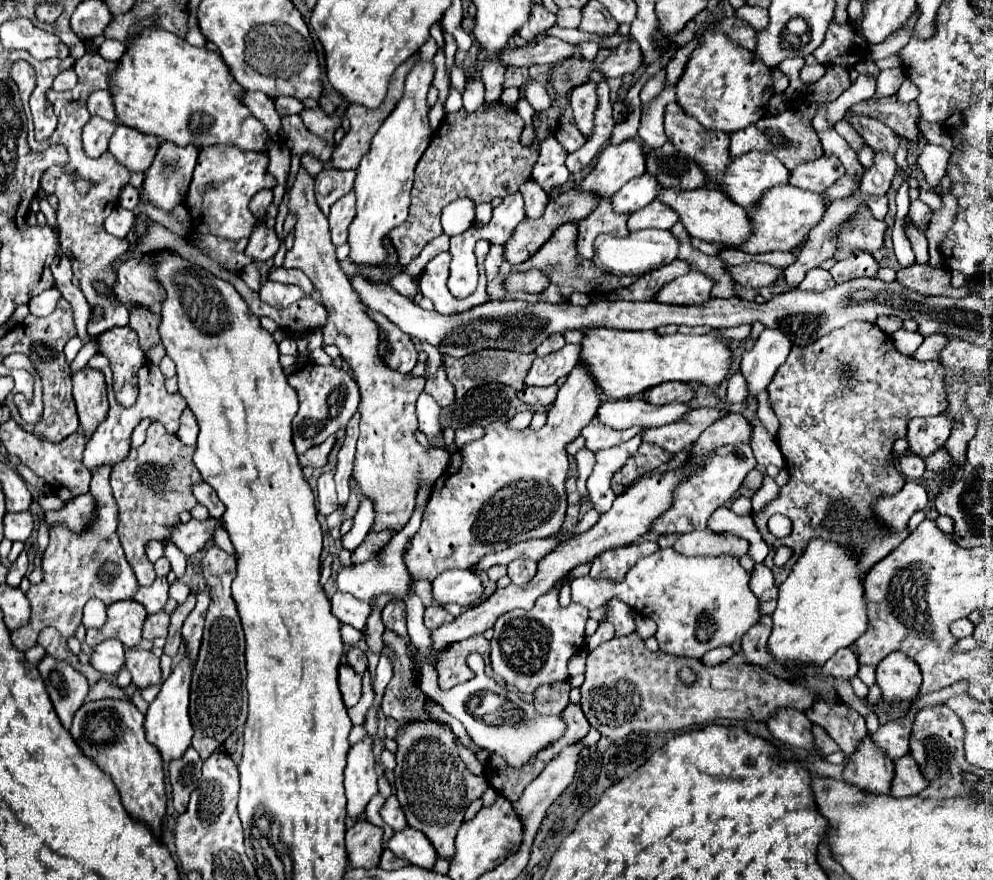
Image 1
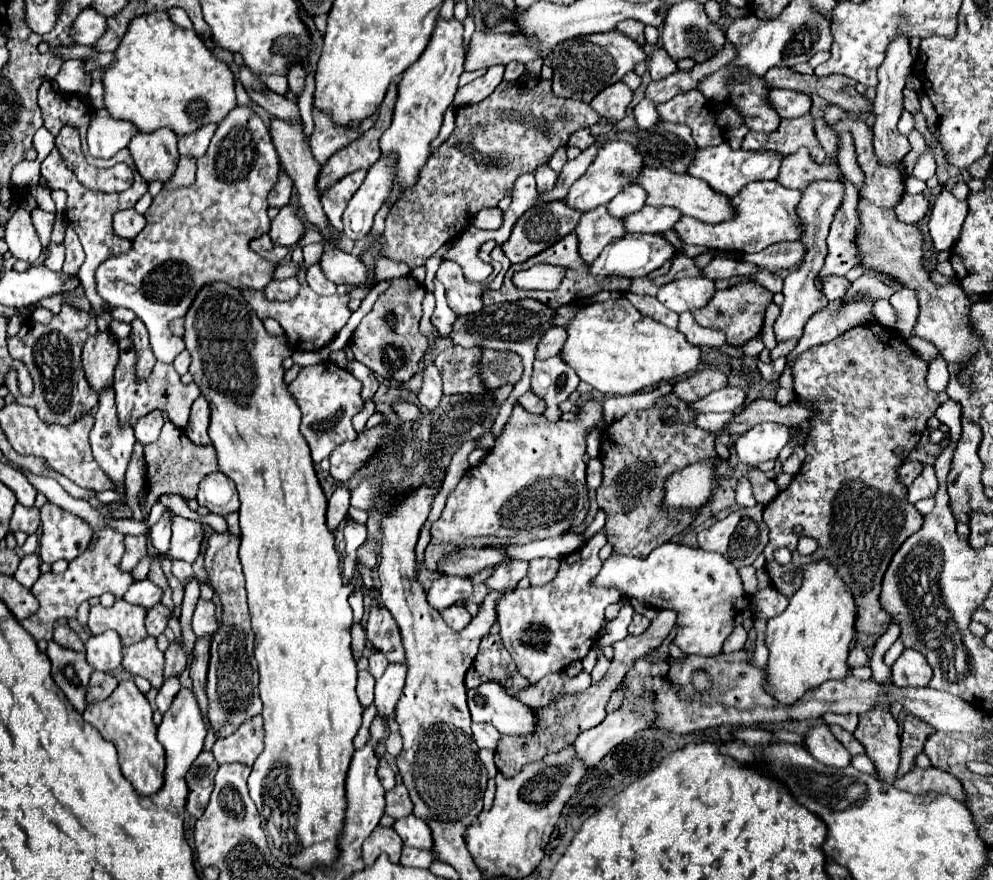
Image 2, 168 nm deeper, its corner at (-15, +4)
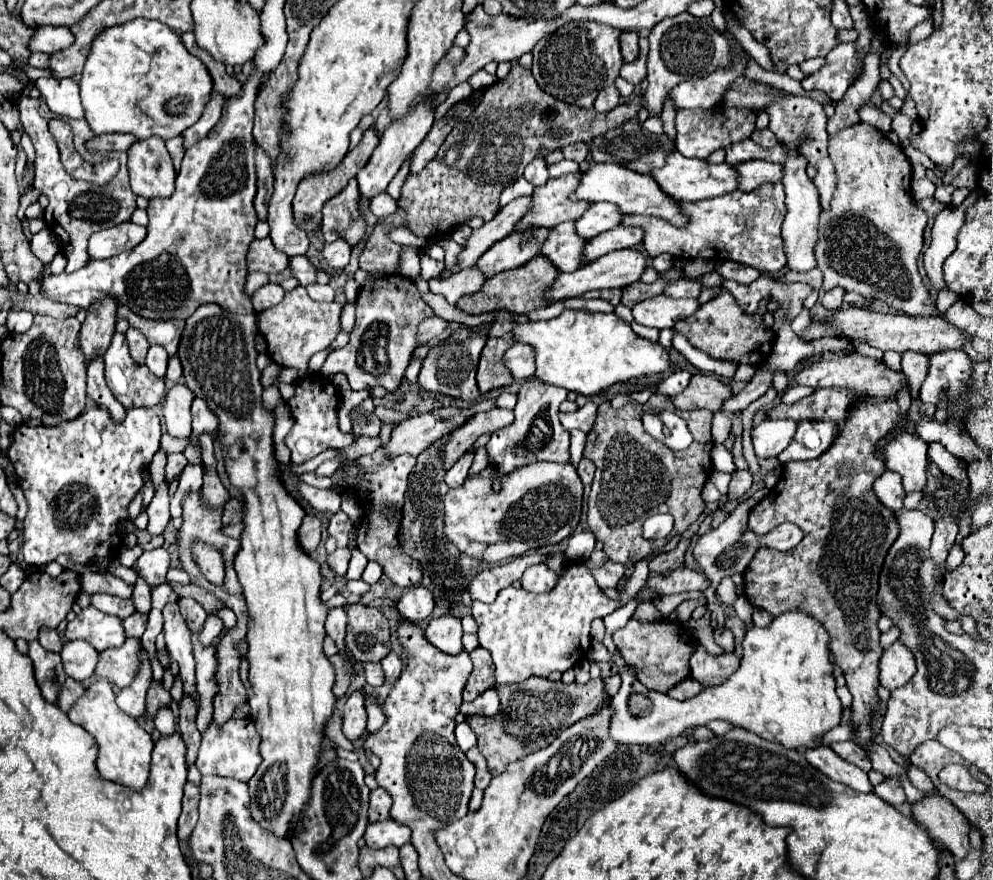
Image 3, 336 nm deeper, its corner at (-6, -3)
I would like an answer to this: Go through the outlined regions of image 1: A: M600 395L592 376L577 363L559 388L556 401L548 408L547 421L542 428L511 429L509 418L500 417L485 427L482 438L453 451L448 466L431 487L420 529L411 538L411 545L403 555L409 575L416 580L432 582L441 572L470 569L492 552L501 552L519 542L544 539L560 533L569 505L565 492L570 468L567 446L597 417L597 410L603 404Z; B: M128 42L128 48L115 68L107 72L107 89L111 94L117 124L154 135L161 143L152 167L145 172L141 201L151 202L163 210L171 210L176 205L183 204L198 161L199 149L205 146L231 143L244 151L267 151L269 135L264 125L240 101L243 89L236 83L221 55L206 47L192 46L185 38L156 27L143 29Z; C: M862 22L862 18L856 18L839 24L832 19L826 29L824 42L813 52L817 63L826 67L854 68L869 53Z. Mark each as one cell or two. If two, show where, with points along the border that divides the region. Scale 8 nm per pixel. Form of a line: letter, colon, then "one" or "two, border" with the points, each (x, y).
A: one
B: two, border (160, 142), (165, 140), (180, 146), (192, 143), (198, 149)
C: one

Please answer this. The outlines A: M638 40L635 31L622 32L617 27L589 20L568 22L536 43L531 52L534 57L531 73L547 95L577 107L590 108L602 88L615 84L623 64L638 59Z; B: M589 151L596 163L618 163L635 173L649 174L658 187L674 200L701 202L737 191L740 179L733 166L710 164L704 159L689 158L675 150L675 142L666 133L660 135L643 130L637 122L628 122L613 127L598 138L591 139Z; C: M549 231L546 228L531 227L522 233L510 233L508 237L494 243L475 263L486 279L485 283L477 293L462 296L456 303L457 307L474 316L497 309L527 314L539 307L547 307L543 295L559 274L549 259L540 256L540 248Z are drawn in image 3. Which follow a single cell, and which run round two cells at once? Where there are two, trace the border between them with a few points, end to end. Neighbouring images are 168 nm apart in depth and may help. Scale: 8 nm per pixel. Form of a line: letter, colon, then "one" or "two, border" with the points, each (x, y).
A: two, border (622, 32), (619, 35), (618, 44), (623, 63)
B: two, border (674, 150), (666, 157), (660, 167), (648, 173)
C: two, border (539, 255), (537, 254), (515, 268), (501, 270), (486, 279)

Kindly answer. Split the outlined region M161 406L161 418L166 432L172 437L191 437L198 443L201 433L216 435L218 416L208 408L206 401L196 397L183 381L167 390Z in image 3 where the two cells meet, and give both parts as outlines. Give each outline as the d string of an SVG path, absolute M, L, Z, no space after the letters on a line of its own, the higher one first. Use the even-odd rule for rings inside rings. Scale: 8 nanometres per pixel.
M183 381L167 390L167 394L161 402L160 415L165 423L166 432L172 437L176 437L176 439L191 437L191 405L195 397L195 393Z
M195 397L191 405L192 411L192 434L191 438L198 443L201 433L211 433L216 435L219 419L214 411L208 408L206 401L200 397Z

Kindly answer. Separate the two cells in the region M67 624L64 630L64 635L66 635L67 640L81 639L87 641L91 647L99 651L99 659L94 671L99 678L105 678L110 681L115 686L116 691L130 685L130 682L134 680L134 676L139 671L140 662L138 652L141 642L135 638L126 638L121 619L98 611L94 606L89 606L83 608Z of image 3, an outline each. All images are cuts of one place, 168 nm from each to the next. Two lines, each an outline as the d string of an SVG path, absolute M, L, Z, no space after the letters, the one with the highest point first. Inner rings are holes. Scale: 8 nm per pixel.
M94 606L83 608L67 624L64 630L67 640L87 641L99 652L120 647L127 639L122 620L98 611Z
M127 638L122 646L99 652L94 673L99 678L110 681L116 691L127 687L139 671L140 646L138 639Z

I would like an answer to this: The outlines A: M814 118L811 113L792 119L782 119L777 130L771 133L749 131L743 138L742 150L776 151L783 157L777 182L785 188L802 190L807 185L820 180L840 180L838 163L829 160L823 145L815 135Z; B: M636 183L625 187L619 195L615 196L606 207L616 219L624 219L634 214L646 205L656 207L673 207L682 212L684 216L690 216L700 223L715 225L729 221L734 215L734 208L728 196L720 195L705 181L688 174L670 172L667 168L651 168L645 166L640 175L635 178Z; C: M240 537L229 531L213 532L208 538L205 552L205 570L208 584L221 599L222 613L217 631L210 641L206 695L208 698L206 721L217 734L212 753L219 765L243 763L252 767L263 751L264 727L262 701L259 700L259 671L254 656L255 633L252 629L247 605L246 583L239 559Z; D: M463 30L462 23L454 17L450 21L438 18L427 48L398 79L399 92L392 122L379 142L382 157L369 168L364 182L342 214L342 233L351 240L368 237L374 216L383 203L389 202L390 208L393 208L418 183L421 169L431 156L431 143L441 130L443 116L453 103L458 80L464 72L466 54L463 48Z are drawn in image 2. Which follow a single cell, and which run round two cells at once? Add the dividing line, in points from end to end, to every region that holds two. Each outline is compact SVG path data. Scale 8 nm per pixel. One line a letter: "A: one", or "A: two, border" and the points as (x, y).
A: two, border (783, 157), (794, 153), (800, 147), (804, 147), (816, 162), (821, 163), (828, 160)
B: two, border (635, 183), (646, 192), (646, 204)
C: two, border (261, 715), (257, 714), (250, 717), (230, 734), (218, 739)
D: two, border (382, 157), (386, 158), (389, 156), (393, 160), (393, 176), (387, 194), (388, 201)

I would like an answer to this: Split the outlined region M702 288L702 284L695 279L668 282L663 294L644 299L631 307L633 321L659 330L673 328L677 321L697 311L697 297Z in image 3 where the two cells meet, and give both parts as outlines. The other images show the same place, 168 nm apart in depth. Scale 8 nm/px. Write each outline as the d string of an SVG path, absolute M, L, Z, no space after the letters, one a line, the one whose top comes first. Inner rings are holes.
M695 279L676 280L666 284L663 294L673 298L697 299L701 294L702 288L702 284Z
M661 294L644 299L631 308L634 322L662 330L673 328L677 321L690 317L697 311L698 306L697 299L673 298Z

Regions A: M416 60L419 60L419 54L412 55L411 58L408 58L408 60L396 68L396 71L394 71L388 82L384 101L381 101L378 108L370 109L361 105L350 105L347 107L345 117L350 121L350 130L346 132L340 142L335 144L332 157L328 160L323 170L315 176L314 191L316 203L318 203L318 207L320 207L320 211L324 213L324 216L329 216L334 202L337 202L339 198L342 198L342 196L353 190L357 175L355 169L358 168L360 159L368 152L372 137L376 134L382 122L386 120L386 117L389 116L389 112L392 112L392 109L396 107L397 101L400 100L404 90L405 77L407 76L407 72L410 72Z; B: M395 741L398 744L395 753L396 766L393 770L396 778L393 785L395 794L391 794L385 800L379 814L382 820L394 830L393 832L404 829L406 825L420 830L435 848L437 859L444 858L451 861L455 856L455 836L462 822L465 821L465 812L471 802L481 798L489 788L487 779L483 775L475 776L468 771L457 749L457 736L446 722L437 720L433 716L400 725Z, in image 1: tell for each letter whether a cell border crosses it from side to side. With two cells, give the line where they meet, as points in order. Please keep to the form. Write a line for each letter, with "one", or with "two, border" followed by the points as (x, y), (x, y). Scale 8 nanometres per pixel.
A: two, border (326, 166), (341, 170), (354, 169)
B: two, border (395, 794), (402, 809), (408, 824)

